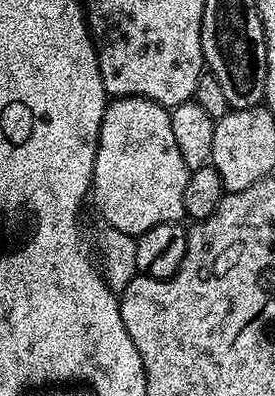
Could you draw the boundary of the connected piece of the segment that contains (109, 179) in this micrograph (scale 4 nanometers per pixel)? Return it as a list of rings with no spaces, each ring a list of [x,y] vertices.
[[[136,97],[114,98],[107,105],[98,133],[98,151],[94,157],[92,198],[98,201],[98,210],[109,229],[137,236],[148,232],[148,228],[156,228],[156,224],[178,222],[186,214],[184,188],[190,179],[190,172],[172,136],[170,110],[167,107],[153,102],[151,98]]]

